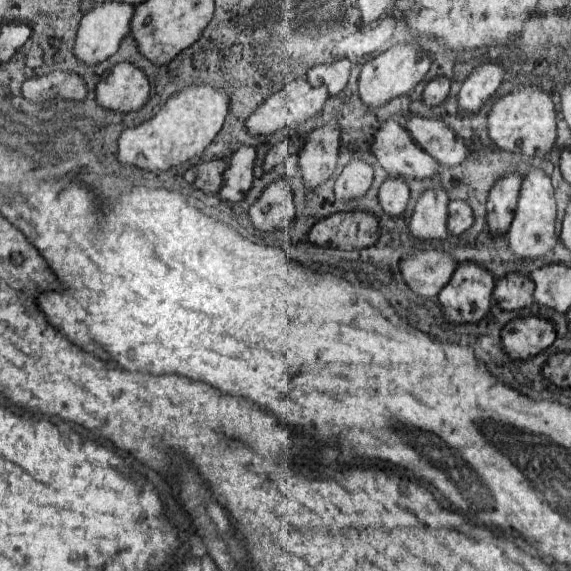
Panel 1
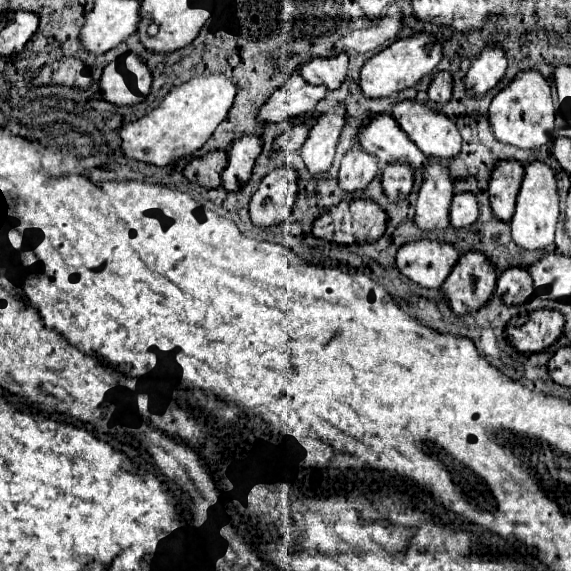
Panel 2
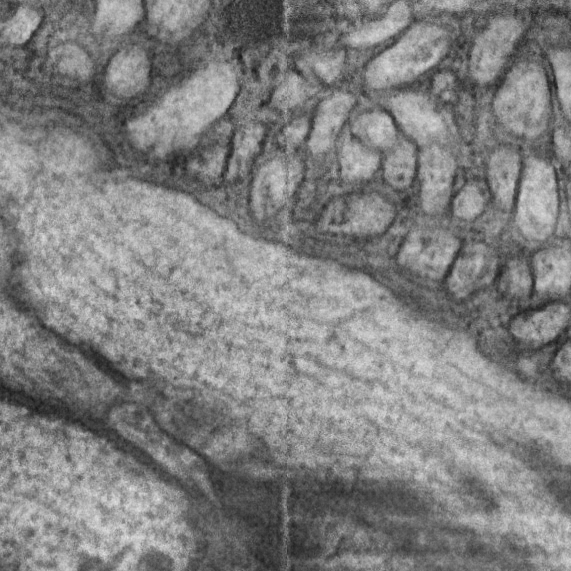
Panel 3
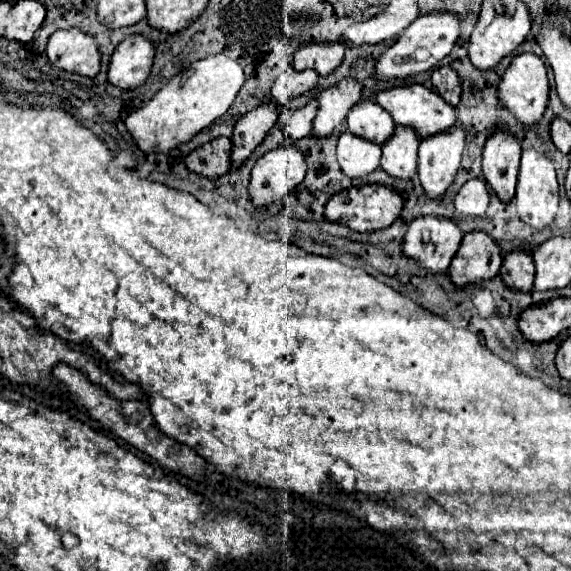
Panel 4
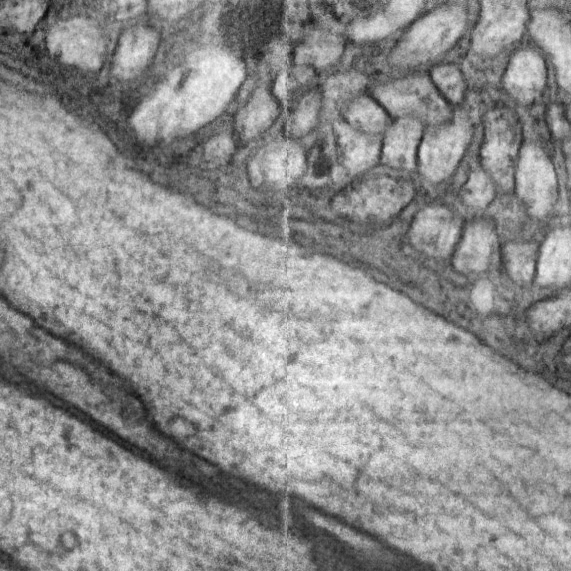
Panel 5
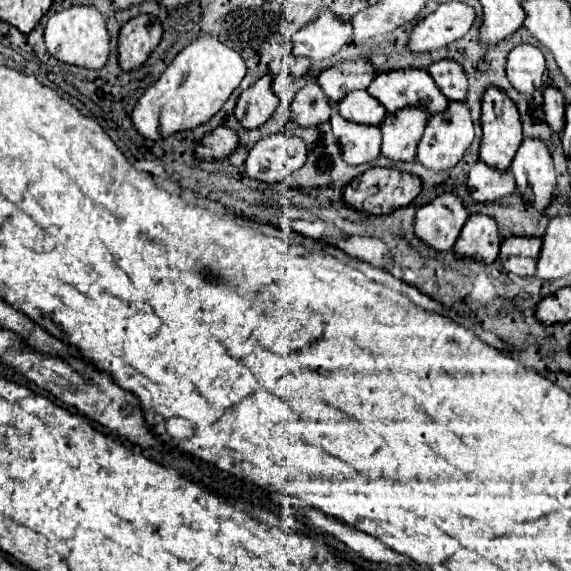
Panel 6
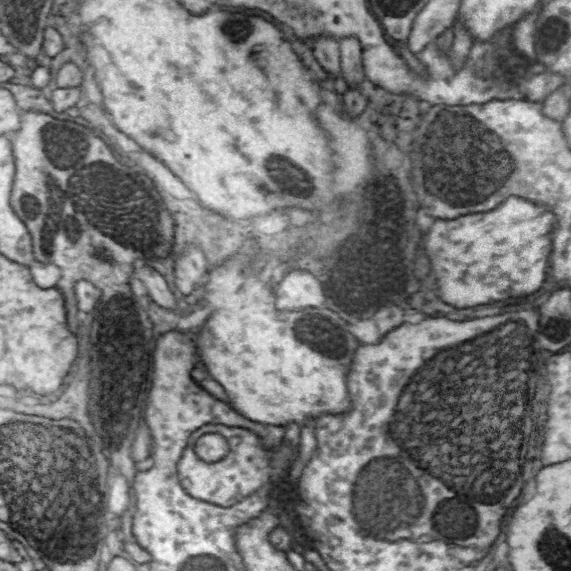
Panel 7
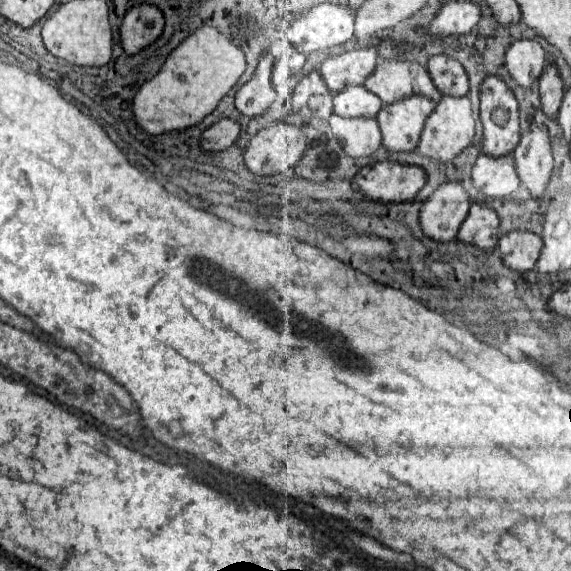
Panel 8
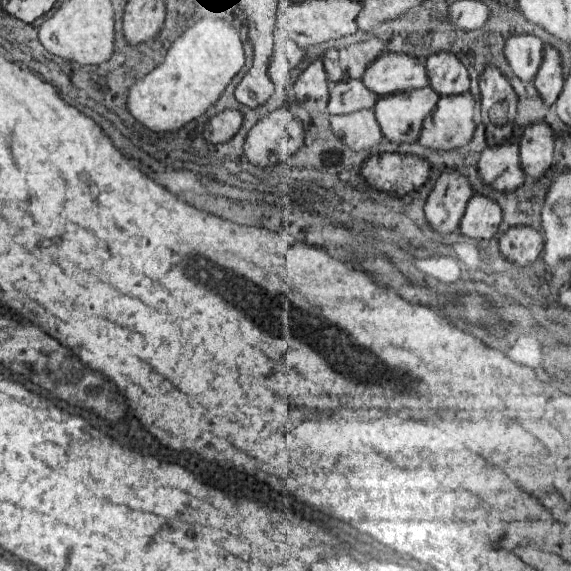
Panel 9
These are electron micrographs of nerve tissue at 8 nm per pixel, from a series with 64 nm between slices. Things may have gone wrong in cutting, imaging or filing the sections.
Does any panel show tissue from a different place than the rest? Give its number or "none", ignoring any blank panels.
7

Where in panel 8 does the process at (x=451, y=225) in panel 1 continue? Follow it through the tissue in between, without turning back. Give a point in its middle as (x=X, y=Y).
(x=495, y=175)

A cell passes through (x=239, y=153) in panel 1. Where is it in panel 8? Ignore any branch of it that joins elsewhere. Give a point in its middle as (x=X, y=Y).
(x=258, y=94)

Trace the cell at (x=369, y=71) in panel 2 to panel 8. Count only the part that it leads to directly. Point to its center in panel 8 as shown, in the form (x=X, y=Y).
(x=459, y=17)

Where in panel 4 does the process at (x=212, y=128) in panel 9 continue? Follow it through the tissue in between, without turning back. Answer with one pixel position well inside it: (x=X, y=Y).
(x=212, y=160)

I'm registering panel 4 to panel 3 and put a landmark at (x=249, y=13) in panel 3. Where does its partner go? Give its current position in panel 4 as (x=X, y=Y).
(x=249, y=13)

